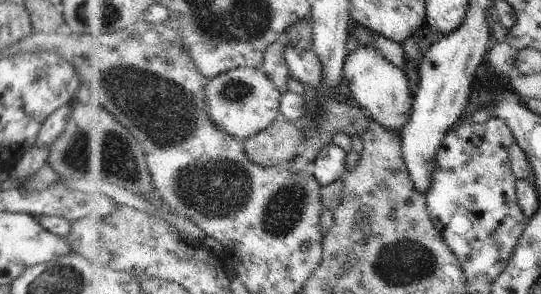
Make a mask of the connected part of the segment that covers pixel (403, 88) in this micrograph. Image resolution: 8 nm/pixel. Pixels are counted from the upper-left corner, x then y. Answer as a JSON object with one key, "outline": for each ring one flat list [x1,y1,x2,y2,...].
{"outline":[[359,47,348,56,345,75,349,80,354,97,369,110,373,119,382,123,388,131,394,131,403,137,417,106,417,90,412,90,410,87,410,81,404,68,400,69,390,59,386,59,379,49]]}

